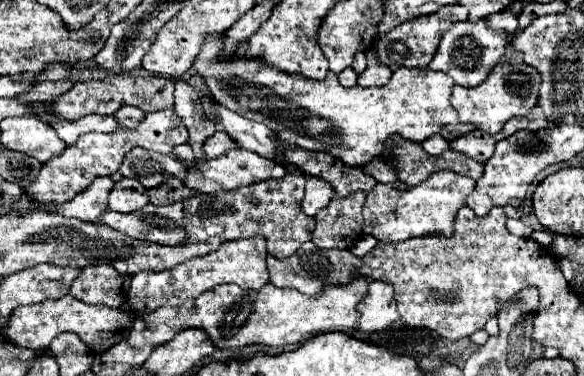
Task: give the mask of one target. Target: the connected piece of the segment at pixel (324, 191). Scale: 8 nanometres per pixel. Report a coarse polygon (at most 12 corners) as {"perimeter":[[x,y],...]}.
{"perimeter":[[318,177],[306,183],[302,209],[316,215],[332,199],[332,189]]}

